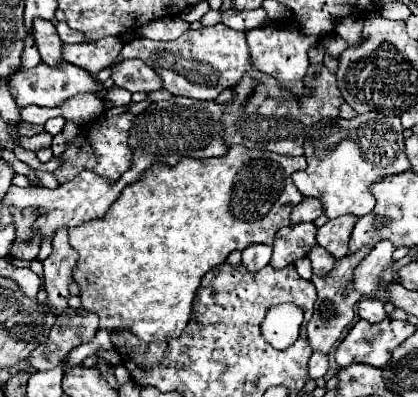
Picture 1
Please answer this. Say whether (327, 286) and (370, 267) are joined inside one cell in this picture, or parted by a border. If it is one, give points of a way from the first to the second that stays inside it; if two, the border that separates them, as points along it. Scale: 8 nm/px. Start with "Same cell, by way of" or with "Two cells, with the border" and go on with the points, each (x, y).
Two cells, with the border (363, 298), (363, 295), (356, 291), (353, 280), (356, 267), (372, 252), (373, 246)

